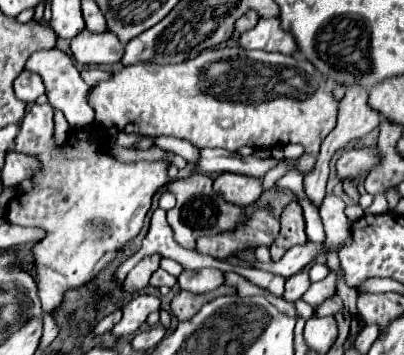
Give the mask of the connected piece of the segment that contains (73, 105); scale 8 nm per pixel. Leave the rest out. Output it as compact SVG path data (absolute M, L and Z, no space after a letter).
M50 48L50 50L40 50L40 52L34 52L32 54L32 60L26 62L26 70L38 74L42 80L44 80L44 86L46 86L46 96L48 96L48 104L62 110L68 124L76 130L76 128L82 128L86 124L90 124L94 120L94 110L90 110L88 102L86 102L86 94L90 90L90 86L82 80L80 76L80 70L74 66L72 58L58 50L58 48Z

